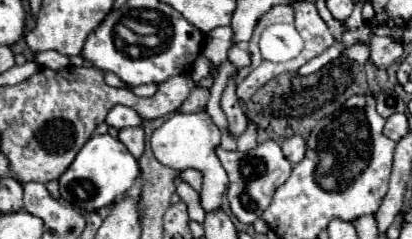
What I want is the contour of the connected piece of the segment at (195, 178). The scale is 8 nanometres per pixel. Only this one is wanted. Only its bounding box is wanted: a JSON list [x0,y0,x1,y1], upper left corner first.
[177,169,203,191]

